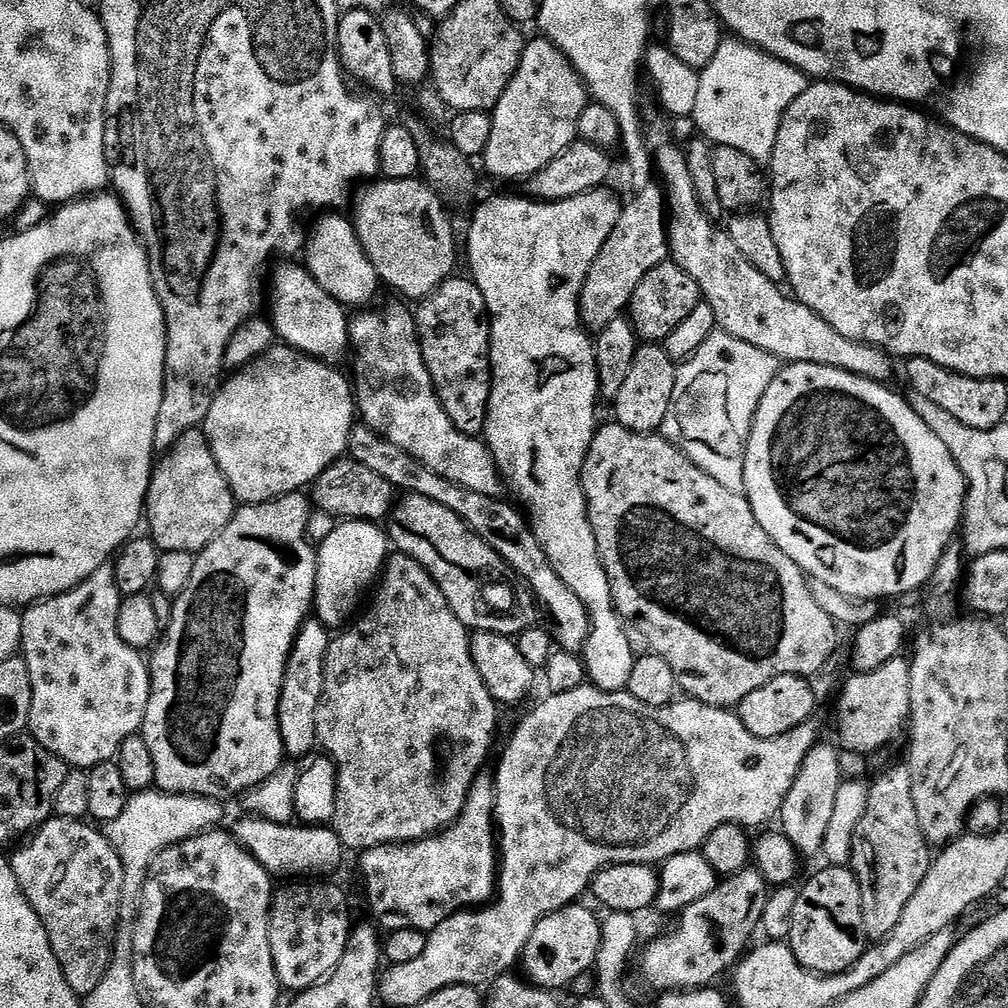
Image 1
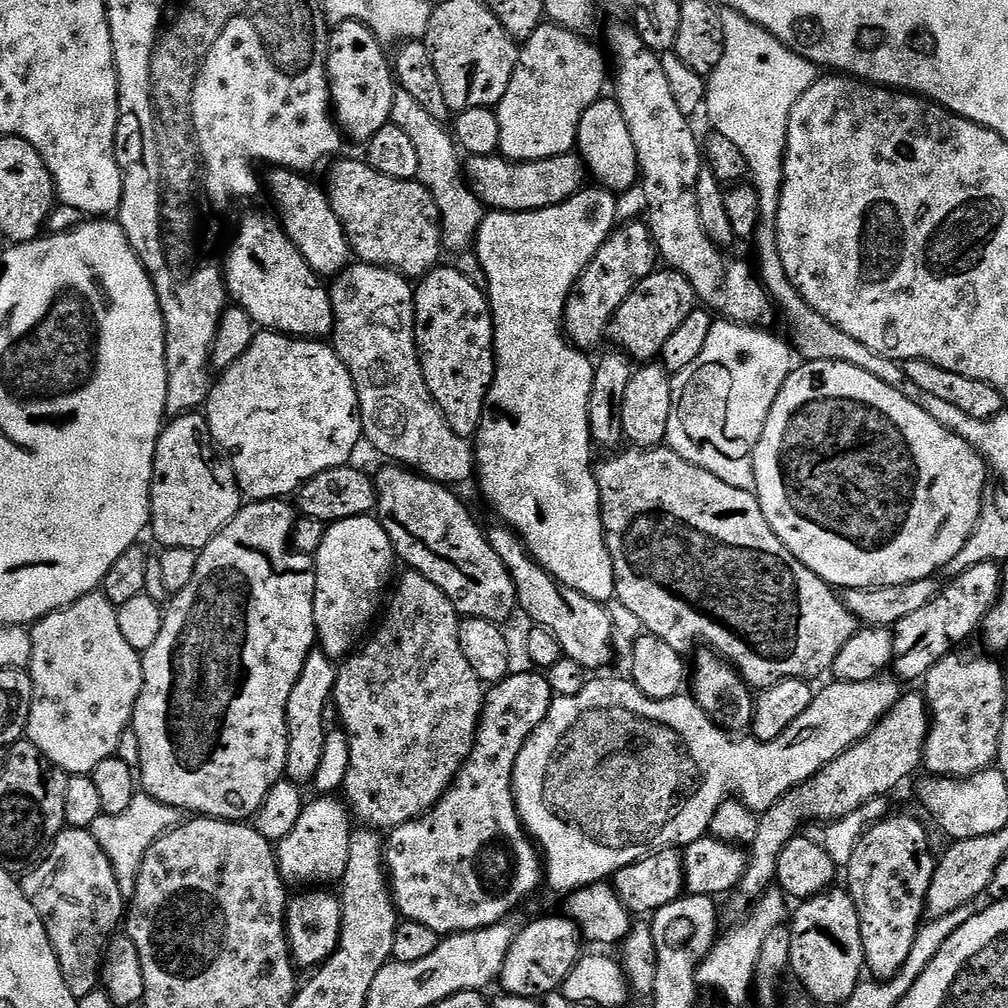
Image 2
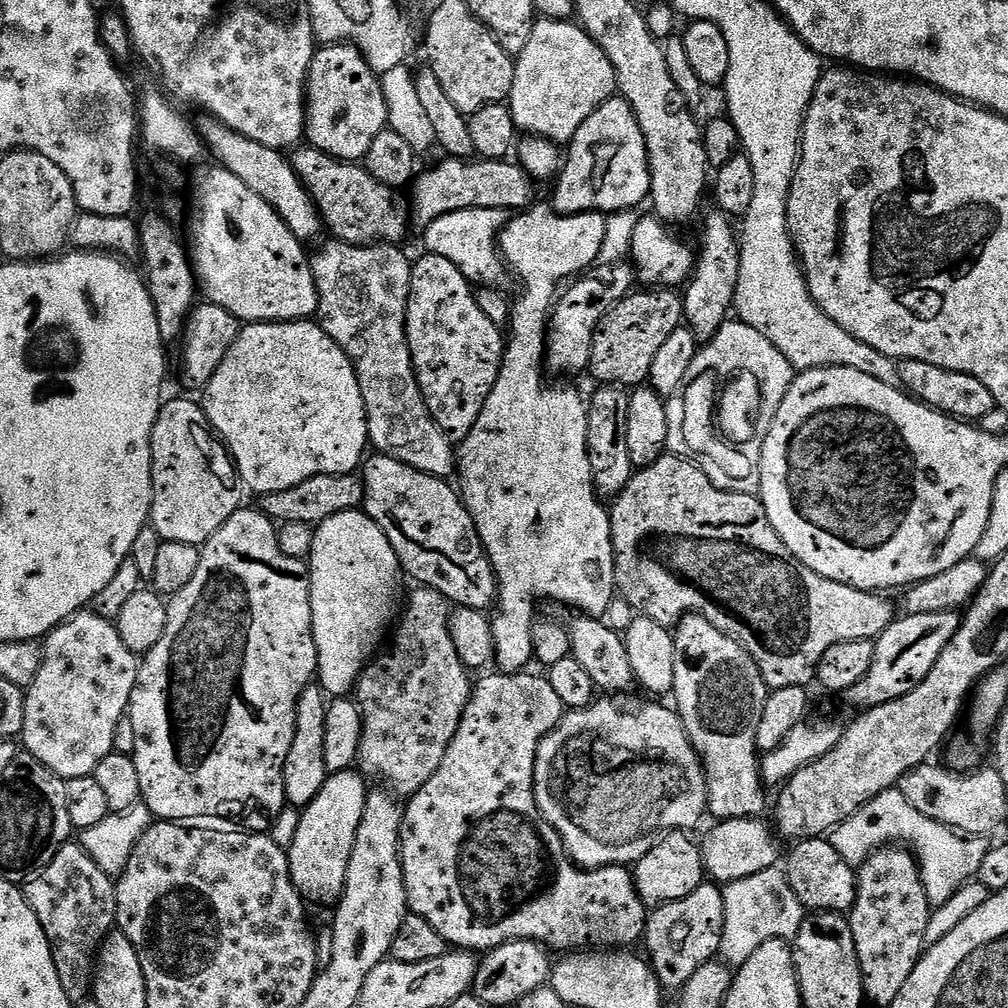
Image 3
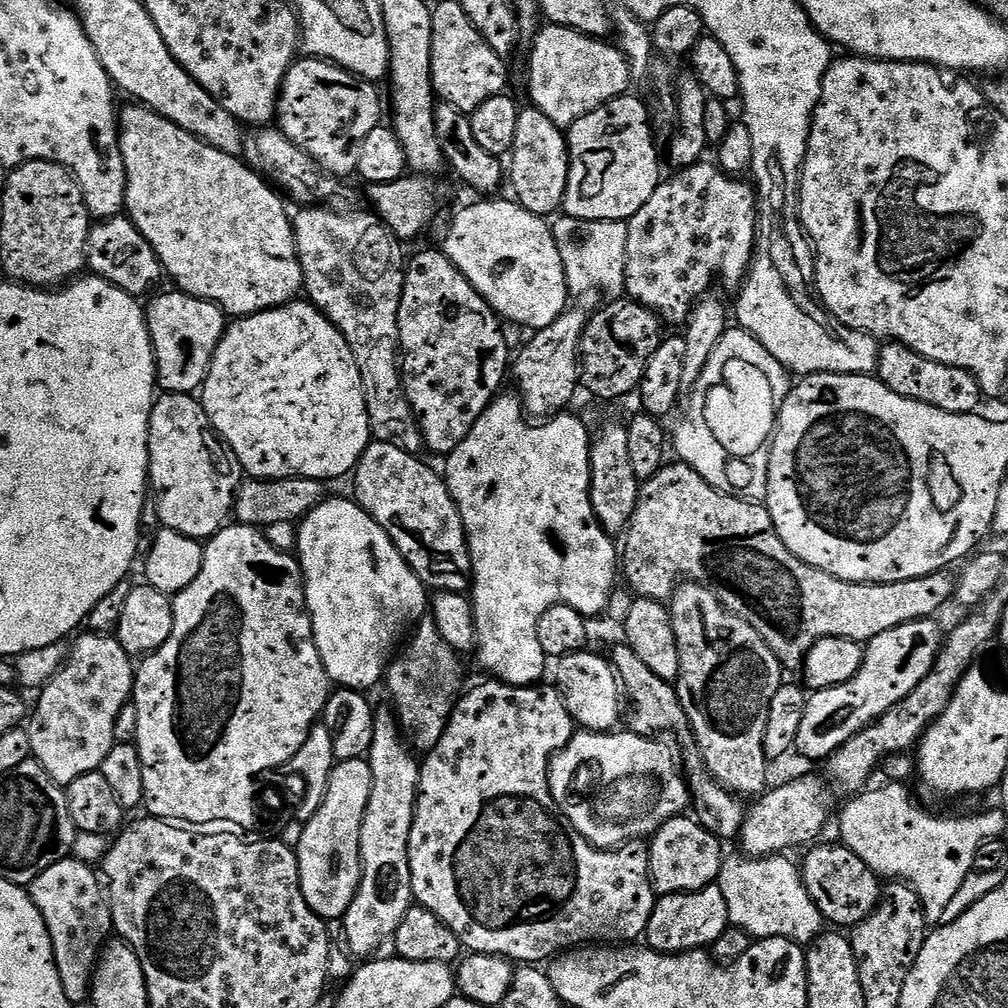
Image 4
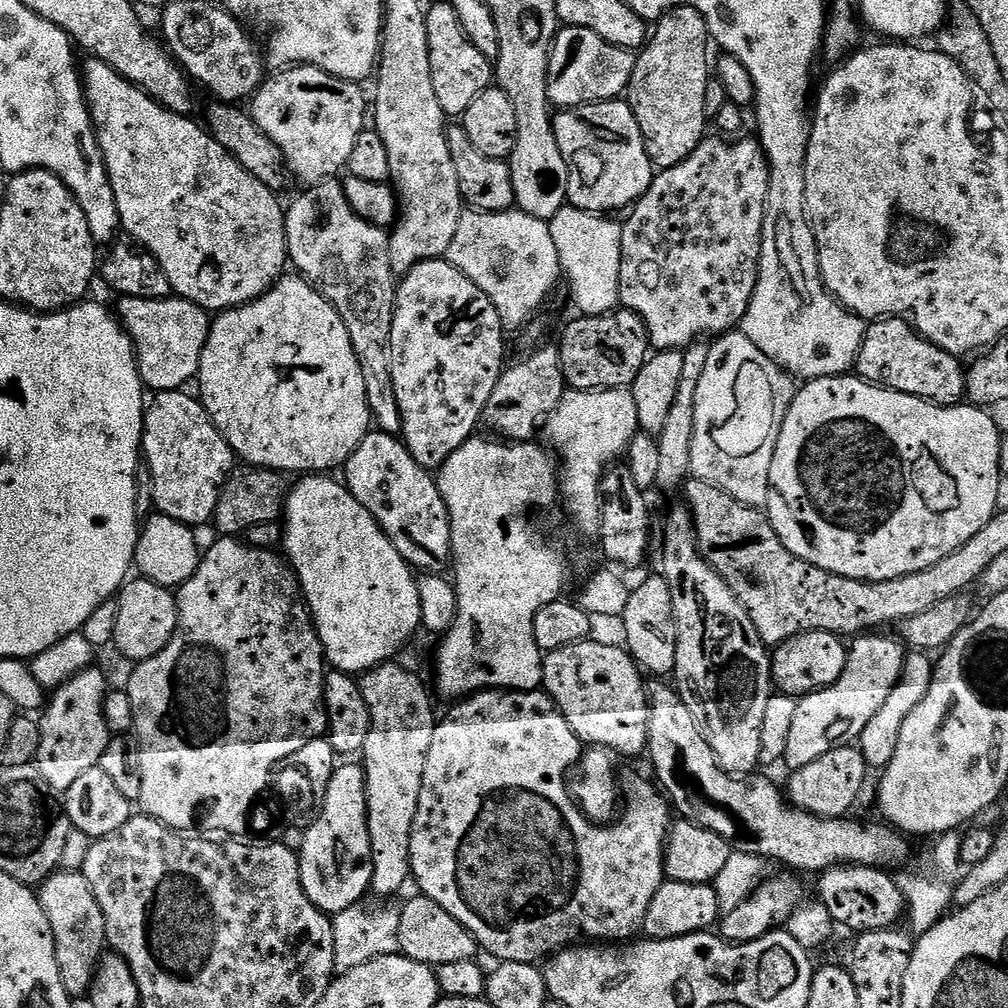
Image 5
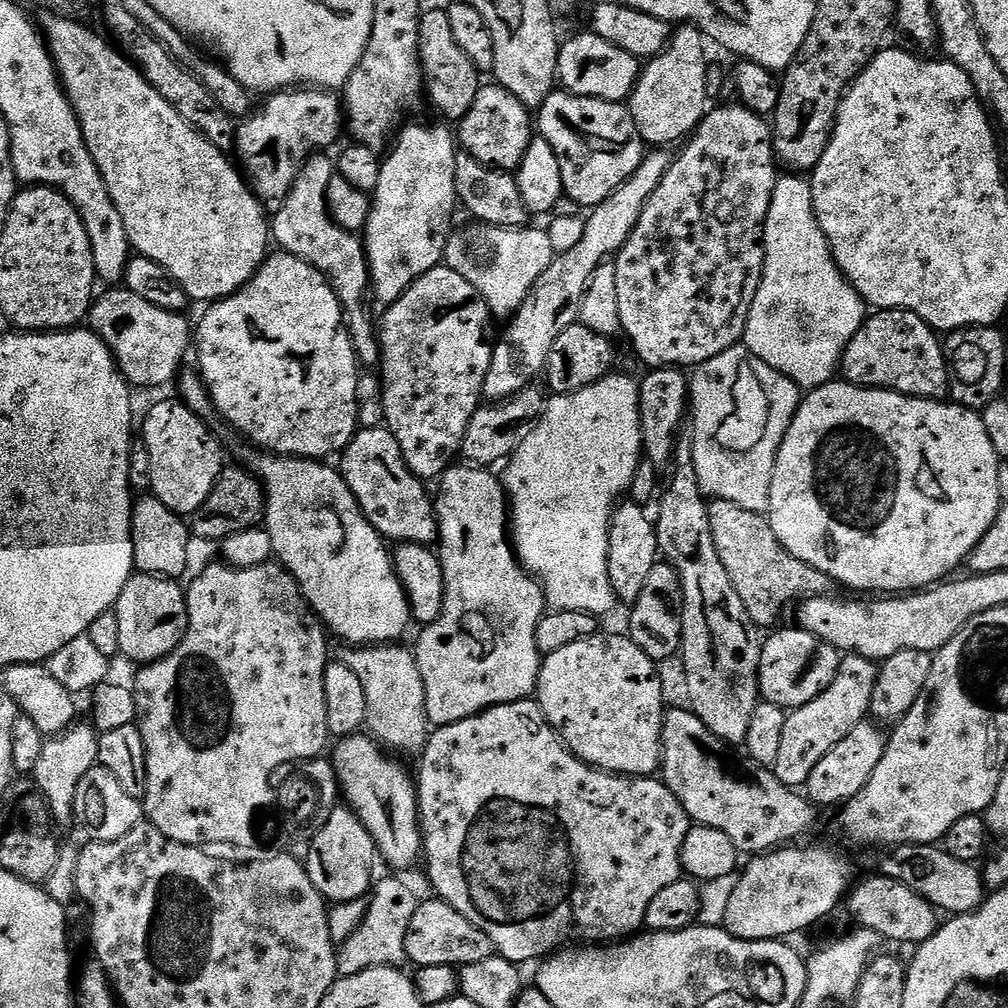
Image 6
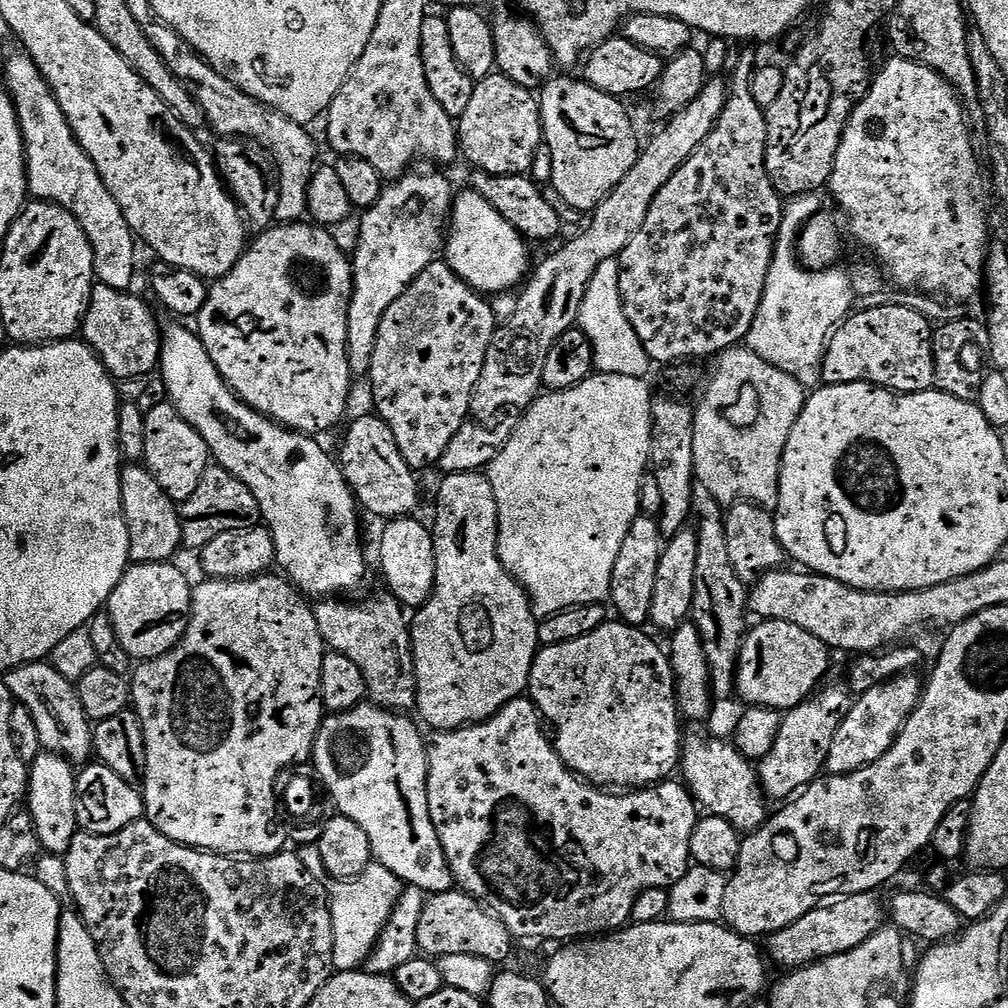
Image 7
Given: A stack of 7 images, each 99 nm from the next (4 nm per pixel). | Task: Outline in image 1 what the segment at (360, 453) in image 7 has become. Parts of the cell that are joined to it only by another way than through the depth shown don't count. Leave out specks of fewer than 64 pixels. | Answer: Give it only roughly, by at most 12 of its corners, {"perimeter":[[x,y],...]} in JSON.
{"perimeter":[[422,494],[391,543],[472,632],[516,638],[538,605],[461,516]]}

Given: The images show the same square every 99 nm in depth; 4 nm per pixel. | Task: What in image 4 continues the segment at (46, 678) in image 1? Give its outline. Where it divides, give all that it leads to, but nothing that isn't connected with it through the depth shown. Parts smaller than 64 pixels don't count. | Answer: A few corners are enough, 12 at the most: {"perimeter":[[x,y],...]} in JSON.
{"perimeter":[[115,635],[71,641],[26,724],[61,786],[117,743],[133,657]]}

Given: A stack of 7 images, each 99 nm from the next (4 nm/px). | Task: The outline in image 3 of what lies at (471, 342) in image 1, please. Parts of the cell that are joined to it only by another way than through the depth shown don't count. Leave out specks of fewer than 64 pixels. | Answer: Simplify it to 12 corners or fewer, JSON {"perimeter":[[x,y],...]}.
{"perimeter":[[412,266],[404,329],[428,413],[459,442],[506,336],[458,266]]}

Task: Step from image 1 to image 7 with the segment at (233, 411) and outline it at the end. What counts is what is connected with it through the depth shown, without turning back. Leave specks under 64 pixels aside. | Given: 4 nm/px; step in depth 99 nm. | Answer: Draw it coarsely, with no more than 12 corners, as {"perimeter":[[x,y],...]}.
{"perimeter":[[269,227],[208,289],[198,335],[255,412],[348,408],[354,264]]}

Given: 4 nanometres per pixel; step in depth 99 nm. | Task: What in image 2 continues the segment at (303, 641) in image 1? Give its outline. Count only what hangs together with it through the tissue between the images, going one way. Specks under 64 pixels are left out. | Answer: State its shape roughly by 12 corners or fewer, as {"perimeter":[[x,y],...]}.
{"perimeter":[[313,650],[286,706],[285,777],[311,785],[322,763],[337,665]]}

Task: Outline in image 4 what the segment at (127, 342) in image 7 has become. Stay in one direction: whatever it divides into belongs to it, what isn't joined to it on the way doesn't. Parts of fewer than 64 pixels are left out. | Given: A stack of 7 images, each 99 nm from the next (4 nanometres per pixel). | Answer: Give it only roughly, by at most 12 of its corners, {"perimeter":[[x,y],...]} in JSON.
{"perimeter":[[171,291],[146,304],[164,392],[196,394],[224,336],[213,300]]}

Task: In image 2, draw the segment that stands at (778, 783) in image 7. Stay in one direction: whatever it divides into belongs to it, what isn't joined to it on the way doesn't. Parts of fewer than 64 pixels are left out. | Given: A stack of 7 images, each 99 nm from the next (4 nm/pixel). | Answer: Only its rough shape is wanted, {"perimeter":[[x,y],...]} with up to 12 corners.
{"perimeter":[[978,562],[894,626],[890,668],[923,681],[1000,596]]}

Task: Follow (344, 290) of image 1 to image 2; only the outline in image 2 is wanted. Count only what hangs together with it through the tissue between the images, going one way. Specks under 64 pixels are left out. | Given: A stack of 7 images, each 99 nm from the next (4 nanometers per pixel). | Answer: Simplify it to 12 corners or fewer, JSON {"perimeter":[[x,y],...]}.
{"perimeter":[[273,167],[278,223],[321,278],[353,259],[328,193]]}

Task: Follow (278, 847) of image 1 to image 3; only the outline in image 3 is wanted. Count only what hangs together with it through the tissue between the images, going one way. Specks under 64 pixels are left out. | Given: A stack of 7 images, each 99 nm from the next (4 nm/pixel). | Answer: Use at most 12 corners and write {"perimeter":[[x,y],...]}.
{"perimeter":[[331,773],[286,851],[309,905],[342,898],[369,794]]}

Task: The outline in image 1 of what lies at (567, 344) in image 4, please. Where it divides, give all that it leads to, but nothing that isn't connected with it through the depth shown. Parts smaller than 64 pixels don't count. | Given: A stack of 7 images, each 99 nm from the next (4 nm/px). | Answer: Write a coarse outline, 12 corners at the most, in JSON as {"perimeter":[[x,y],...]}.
{"perimeter":[[653,182],[623,205],[586,274],[580,322],[599,334],[669,259]]}

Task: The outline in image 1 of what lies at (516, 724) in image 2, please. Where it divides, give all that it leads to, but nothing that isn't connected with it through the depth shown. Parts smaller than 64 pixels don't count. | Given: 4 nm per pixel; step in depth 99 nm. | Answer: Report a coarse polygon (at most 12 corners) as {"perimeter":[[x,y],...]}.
{"perimeter":[[495,779],[452,827],[361,856],[371,919],[429,933],[498,887]]}

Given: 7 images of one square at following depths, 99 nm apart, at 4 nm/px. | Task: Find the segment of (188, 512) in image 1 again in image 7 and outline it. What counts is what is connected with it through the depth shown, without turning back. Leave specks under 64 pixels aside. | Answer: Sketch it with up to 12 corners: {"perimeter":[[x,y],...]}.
{"perimeter":[[171,402],[144,413],[143,463],[174,502],[210,467],[202,434]]}

